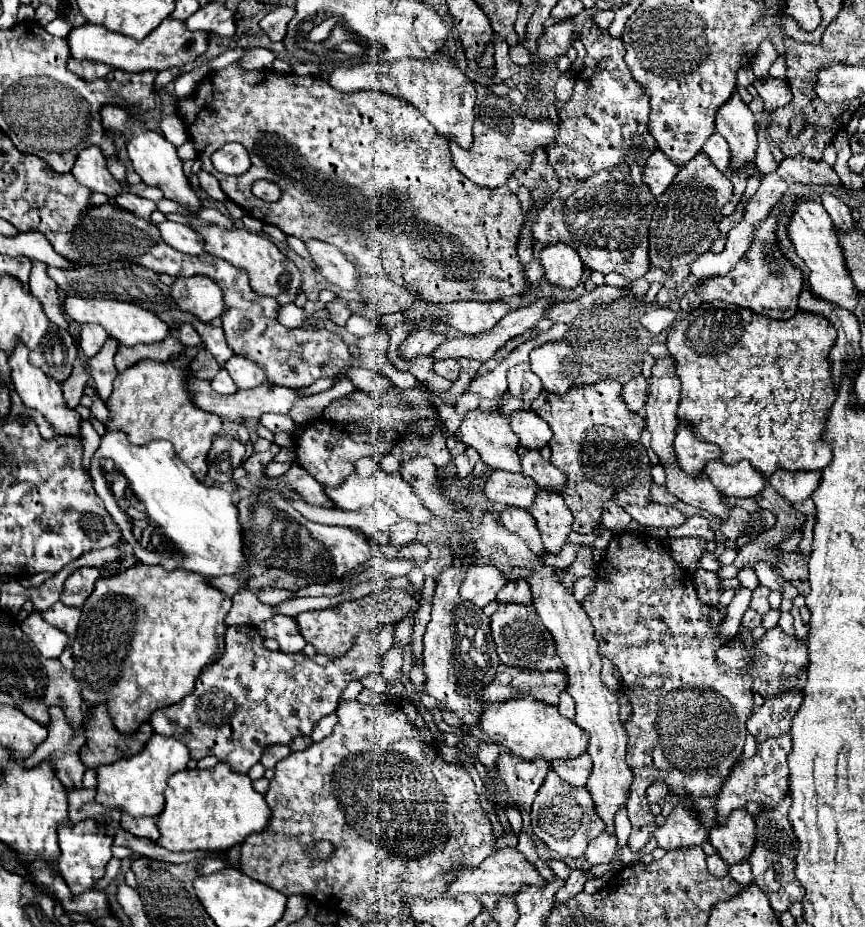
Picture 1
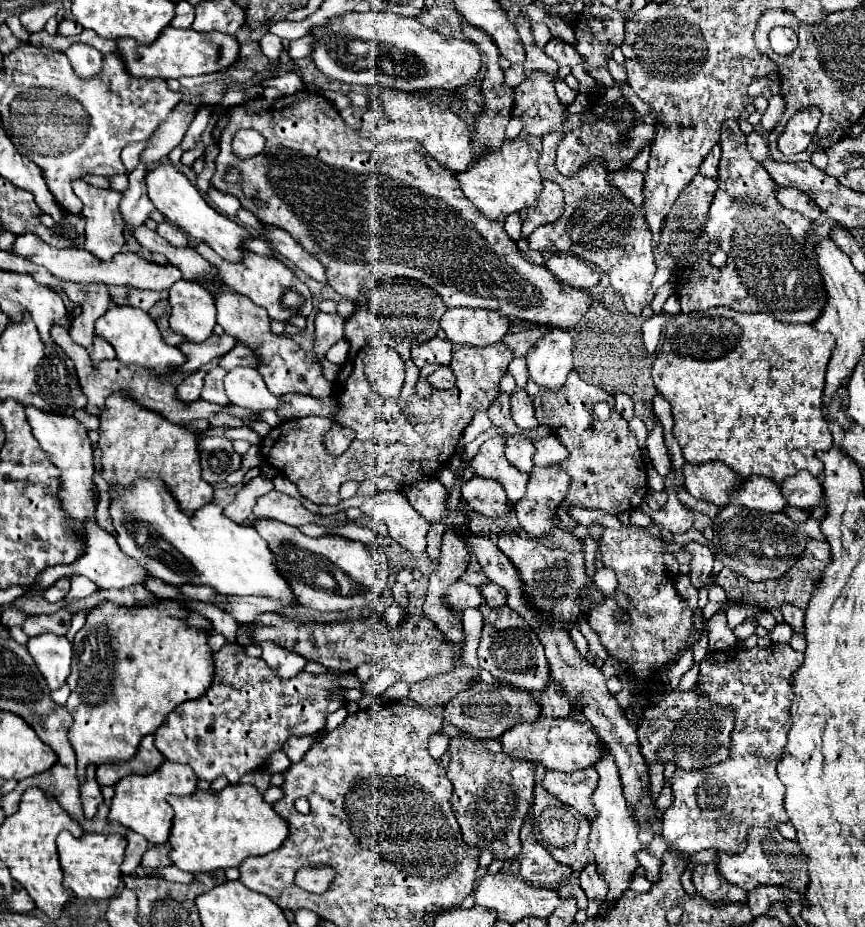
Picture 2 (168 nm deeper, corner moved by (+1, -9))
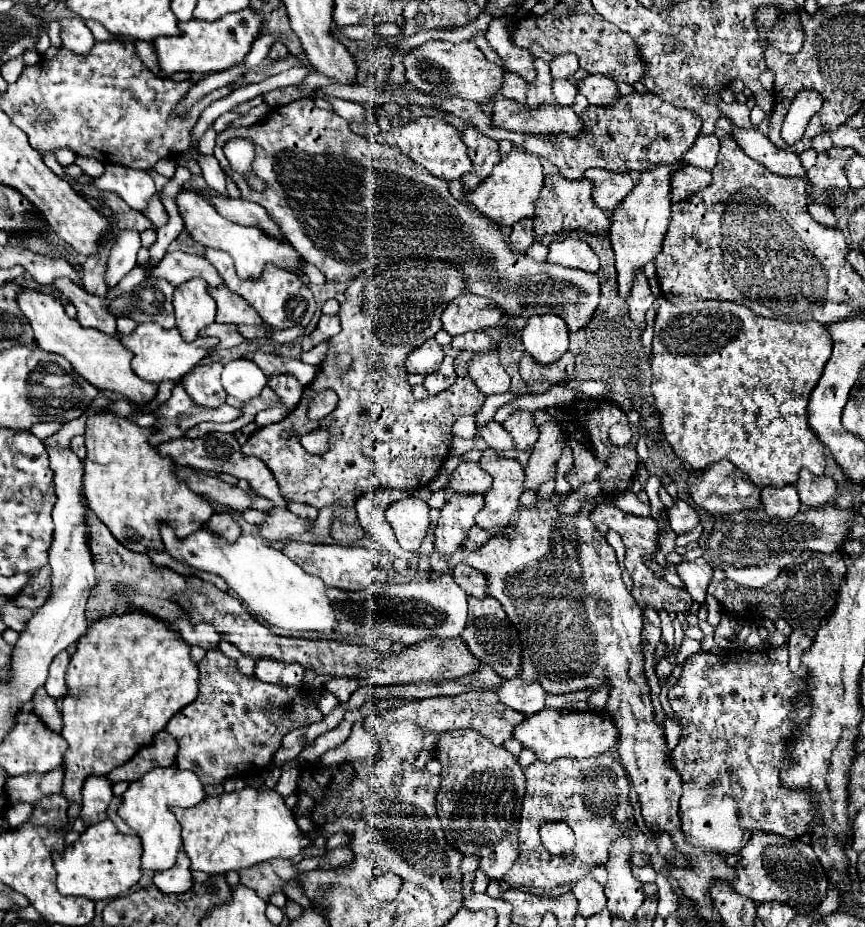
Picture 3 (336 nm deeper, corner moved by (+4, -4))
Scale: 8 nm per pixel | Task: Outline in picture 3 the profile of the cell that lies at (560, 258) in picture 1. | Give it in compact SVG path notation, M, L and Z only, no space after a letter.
M559 238L549 244L549 256L547 262L565 266L565 268L579 268L585 272L597 272L599 270L599 258L591 250L591 246L585 240L577 238Z

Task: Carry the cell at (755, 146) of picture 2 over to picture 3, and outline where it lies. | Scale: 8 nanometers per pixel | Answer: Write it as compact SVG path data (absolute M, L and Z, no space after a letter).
M721 102L721 112L723 112L725 116L733 118L733 122L735 122L737 126L741 126L741 128L749 128L749 126L751 126L749 108L747 108L745 104L739 104L739 102L735 102L735 104L725 104L725 102Z

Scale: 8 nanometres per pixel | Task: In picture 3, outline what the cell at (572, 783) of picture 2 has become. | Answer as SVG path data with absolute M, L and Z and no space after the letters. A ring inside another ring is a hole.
M601 754L597 758L587 760L575 760L575 758L559 758L557 762L541 762L535 760L527 768L523 768L525 774L525 798L523 798L523 812L521 812L521 830L519 830L519 856L511 870L503 876L503 882L509 884L509 888L527 890L527 888L541 888L549 890L561 884L579 882L585 878L593 866L603 866L609 858L609 848L619 836L629 836L631 826L635 824L633 804L629 800L629 778L625 774L625 768L613 760L611 754ZM603 780L615 780L615 800L593 800L603 790ZM543 822L567 822L575 834L575 848L569 854L553 855L545 852L539 840L539 826Z

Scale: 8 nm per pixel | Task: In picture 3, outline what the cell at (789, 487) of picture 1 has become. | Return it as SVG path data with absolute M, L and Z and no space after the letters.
M801 470L795 484L805 508L821 508L835 498L835 480L829 476L815 476L809 470Z

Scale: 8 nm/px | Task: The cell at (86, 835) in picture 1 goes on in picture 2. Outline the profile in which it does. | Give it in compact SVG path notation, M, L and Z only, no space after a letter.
M62 831L56 839L60 865L64 871L64 887L72 889L80 899L108 899L116 893L122 883L120 863L124 859L126 839L120 835L98 835L84 833L82 837L72 837L68 831Z

